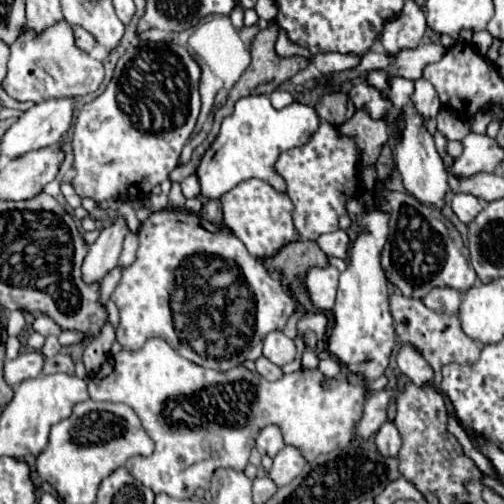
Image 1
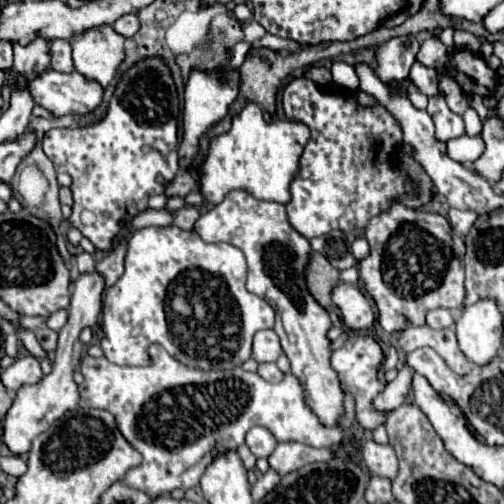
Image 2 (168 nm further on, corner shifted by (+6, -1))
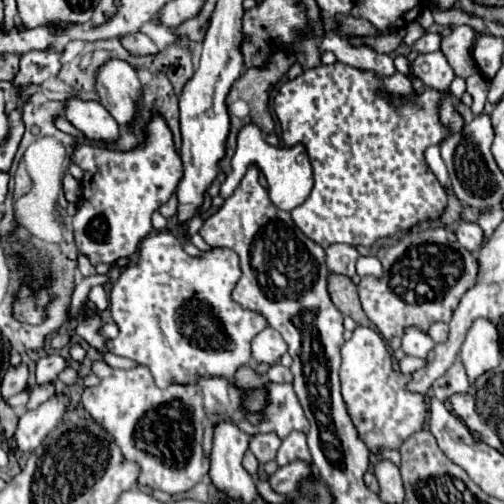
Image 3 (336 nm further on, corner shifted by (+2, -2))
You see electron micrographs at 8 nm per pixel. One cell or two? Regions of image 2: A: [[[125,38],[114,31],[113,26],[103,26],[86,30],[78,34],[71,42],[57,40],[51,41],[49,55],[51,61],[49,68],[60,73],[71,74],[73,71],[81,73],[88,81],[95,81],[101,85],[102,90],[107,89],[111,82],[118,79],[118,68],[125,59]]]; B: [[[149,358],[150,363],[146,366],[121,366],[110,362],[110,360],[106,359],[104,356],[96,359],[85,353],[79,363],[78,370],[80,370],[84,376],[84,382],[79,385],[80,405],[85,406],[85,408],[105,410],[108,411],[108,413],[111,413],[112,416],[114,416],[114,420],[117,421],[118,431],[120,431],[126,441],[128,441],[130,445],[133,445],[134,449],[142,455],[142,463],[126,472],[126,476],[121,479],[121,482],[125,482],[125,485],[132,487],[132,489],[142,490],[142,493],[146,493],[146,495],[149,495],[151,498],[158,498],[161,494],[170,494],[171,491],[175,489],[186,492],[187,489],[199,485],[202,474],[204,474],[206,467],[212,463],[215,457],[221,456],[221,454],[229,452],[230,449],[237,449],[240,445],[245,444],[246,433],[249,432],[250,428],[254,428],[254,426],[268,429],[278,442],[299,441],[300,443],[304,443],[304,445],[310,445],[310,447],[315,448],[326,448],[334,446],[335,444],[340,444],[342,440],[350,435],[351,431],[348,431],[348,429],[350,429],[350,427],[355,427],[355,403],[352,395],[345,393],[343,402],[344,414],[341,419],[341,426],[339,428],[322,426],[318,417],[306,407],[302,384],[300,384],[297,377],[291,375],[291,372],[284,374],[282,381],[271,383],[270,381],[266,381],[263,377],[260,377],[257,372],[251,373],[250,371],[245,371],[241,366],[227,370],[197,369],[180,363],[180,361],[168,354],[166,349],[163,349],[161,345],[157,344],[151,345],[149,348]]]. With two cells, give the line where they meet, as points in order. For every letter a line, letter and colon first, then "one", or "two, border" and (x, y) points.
A: two, border (71, 42), (71, 60), (74, 70)
B: one

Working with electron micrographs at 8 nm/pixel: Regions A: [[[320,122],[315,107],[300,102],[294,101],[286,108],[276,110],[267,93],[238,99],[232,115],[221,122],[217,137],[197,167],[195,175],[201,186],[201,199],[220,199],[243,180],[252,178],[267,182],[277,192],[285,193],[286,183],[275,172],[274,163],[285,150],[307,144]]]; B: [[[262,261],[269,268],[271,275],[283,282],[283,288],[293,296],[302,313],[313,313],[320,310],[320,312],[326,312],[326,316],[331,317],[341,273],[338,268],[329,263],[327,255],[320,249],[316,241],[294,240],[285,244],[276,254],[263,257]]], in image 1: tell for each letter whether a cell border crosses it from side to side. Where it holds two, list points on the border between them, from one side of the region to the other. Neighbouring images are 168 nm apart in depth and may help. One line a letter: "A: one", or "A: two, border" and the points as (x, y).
A: one
B: two, border (329, 263), (326, 265), (312, 265), (305, 272), (302, 280), (309, 301), (317, 309)

